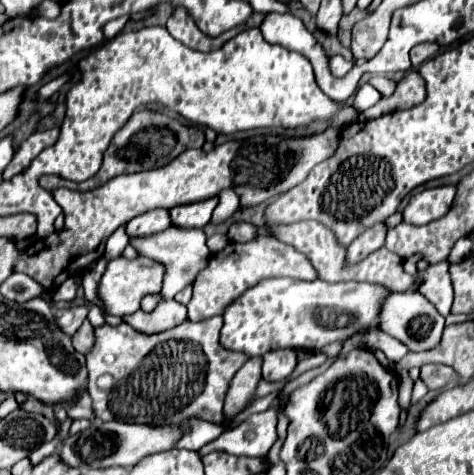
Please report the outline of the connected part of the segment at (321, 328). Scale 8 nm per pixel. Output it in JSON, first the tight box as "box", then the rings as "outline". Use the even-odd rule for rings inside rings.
{"box":[220,278,388,356],"outline":[[[264,278],[224,308],[220,344],[248,356],[264,356],[280,348],[318,352],[330,342],[346,340],[360,328],[374,326],[384,294],[388,294],[384,286],[368,286],[366,282],[332,284],[324,280],[300,282],[294,278]]]}

